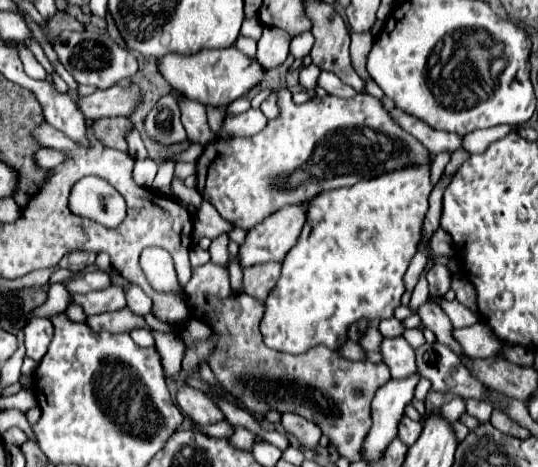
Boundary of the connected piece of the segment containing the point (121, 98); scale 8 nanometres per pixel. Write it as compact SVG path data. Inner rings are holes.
M115 84L107 90L95 90L91 96L81 98L79 108L85 118L103 118L103 116L131 116L131 112L141 104L141 90L137 84L127 88Z

